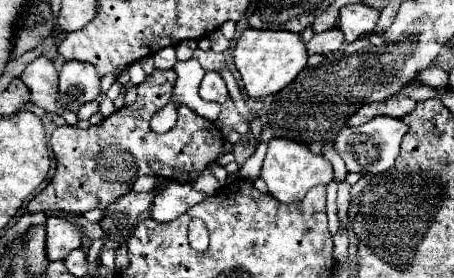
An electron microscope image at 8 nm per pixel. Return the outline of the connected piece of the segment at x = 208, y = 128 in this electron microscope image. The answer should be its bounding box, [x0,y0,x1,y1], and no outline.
[26,69,224,213]

